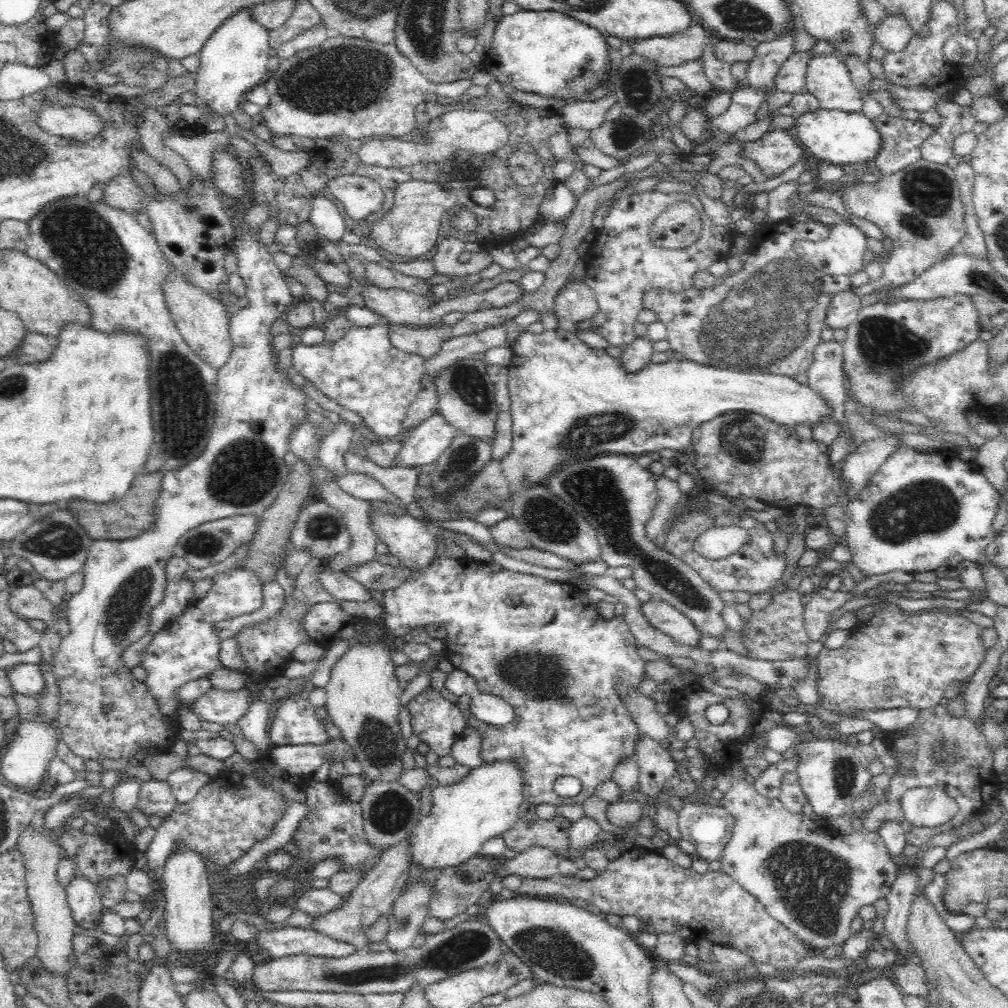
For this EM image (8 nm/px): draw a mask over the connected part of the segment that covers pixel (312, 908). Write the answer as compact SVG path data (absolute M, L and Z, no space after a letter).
M311 887L299 894L293 902L296 910L306 912L310 916L323 915L334 909L339 909L345 901L346 895L336 894L328 888Z

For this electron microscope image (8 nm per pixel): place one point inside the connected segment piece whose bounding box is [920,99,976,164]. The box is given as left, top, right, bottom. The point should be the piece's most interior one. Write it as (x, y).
(956, 120)

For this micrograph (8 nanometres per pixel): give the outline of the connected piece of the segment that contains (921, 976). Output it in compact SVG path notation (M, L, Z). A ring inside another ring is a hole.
M897 963L890 965L888 968L893 971L893 981L902 992L926 999L930 987L928 987L926 970L924 970L921 963Z

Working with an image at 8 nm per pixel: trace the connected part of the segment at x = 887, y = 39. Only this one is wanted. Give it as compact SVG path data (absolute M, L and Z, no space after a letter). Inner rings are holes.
M888 15L874 28L875 40L886 51L897 53L906 48L912 30L908 26L908 20L904 17Z

